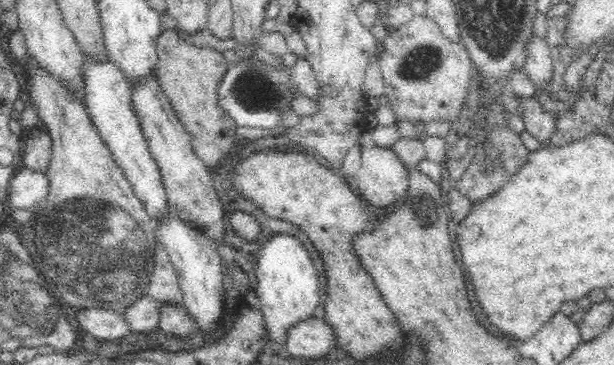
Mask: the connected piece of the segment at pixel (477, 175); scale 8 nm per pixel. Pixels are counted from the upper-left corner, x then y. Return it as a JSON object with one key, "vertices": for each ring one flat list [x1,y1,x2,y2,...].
{"vertices":[[474,158,461,179,452,182,451,188,455,188,455,191,459,191,475,204,481,203,500,187,503,171,501,164,501,170,495,171,493,176,484,176,483,171,479,170,479,163,475,162]]}

